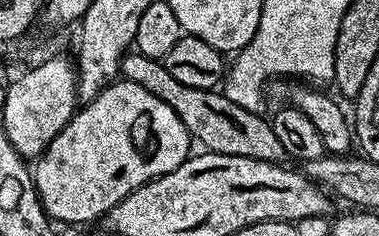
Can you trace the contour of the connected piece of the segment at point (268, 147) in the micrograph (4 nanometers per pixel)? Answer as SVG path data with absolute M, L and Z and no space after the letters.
M128 51L123 54L123 62L119 72L122 80L137 83L141 87L145 87L145 91L149 91L149 95L157 95L157 99L161 99L161 103L169 103L169 107L173 107L173 111L177 111L177 119L181 119L181 123L185 123L189 135L198 144L200 141L206 152L257 159L274 165L282 165L288 160L285 147L281 147L281 142L277 140L270 120L253 111L245 111L245 107L237 107L237 103L233 103L233 99L229 99L222 91L202 89L201 87L185 87L185 83L181 83L179 80L173 79L173 75L169 75L169 71L164 67L162 61L149 59L137 51Z

